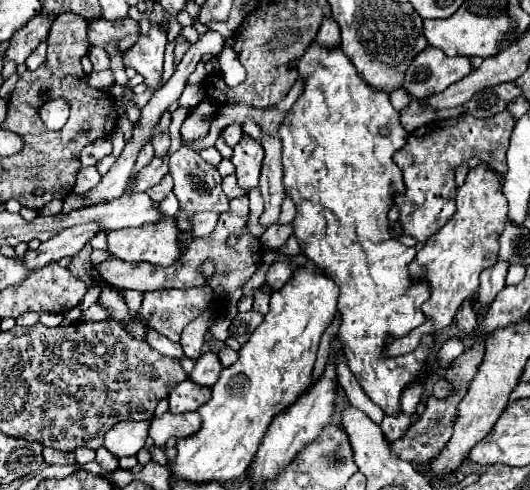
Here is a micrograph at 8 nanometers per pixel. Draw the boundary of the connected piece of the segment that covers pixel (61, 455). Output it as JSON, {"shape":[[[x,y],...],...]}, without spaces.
{"shape":[[[44,448],[44,460],[48,464],[78,464],[74,452],[58,452],[52,448]]]}

